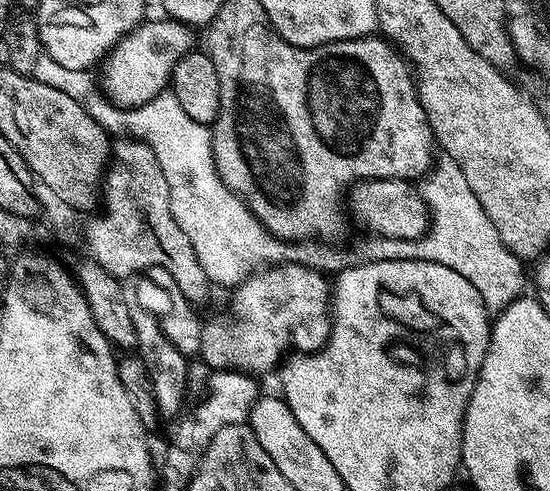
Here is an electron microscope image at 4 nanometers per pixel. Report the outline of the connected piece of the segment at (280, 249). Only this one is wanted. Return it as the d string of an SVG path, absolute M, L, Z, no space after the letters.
M42 53L38 57L38 61L35 62L34 71L32 73L32 78L38 79L43 85L51 85L51 89L59 89L63 93L67 93L67 97L71 97L76 103L81 103L85 106L85 112L89 114L90 120L95 124L98 123L101 127L106 127L107 130L113 134L113 137L129 136L135 139L140 139L148 143L149 147L155 153L157 158L157 164L159 169L163 169L163 177L167 177L167 189L171 193L171 213L175 217L175 221L179 221L179 229L183 229L183 233L187 233L188 239L191 241L191 249L195 249L195 257L199 257L199 265L203 265L203 273L207 278L209 278L210 284L214 288L217 287L229 287L228 289L235 289L236 287L248 279L250 275L254 274L258 269L264 268L266 265L280 265L282 263L297 263L300 267L312 267L315 271L320 271L322 273L336 273L342 271L344 267L356 267L359 263L374 263L375 261L395 261L396 259L414 259L415 261L435 261L439 265L447 265L447 269L455 269L455 273L459 273L459 277L465 277L467 281L481 294L481 299L485 303L486 308L490 312L499 313L508 303L513 302L514 299L518 298L522 294L521 286L525 283L525 271L523 268L522 260L518 259L517 256L513 255L507 245L503 245L503 241L499 237L499 233L495 233L495 225L491 225L491 217L487 217L487 213L483 213L483 205L479 205L479 197L475 197L475 193L471 193L471 185L467 185L467 177L463 177L463 169L459 169L459 165L455 165L455 161L451 156L447 154L442 154L440 158L434 162L433 166L429 168L427 174L420 180L419 192L421 194L421 199L425 202L426 209L429 210L429 229L424 235L419 239L385 239L382 235L373 235L372 237L365 237L361 244L358 245L354 251L321 251L322 244L317 241L282 241L275 238L274 235L269 234L265 230L265 226L260 223L254 215L251 214L248 207L245 205L245 200L241 198L240 195L233 194L229 191L225 185L223 185L221 178L219 177L217 170L213 165L213 133L212 130L206 124L200 123L199 121L191 121L191 117L187 117L186 111L183 110L183 105L179 105L179 101L171 93L162 93L155 96L151 101L147 101L143 105L134 107L132 109L126 109L123 107L117 107L115 104L109 102L105 98L98 80L95 78L94 72L92 70L86 69L80 71L74 67L64 67L59 65L59 61L55 61L50 55Z

